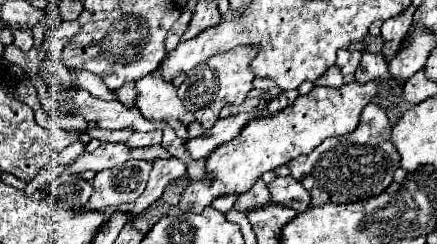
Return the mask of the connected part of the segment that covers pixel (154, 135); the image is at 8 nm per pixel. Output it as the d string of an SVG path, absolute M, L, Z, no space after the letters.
M153 130L153 132L133 132L129 136L129 140L125 142L125 146L129 148L137 148L137 146L155 146L161 142L161 130Z

